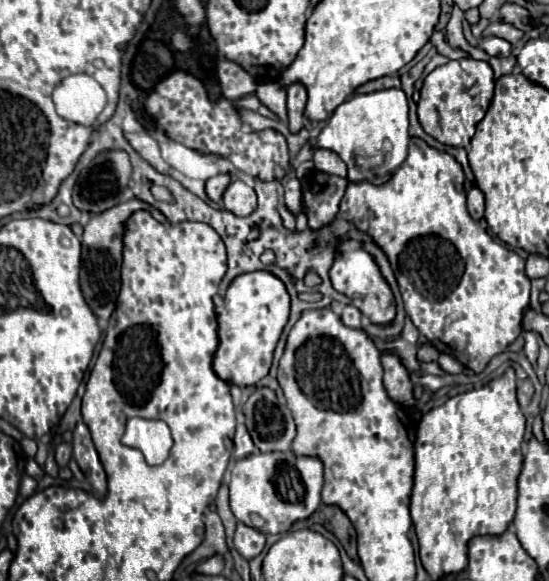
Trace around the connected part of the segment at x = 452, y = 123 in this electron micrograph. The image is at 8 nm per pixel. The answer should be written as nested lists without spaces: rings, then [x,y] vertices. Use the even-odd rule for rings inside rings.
[[[471,57],[449,61],[425,77],[421,89],[421,101],[417,105],[417,115],[423,131],[443,145],[467,147],[477,123],[485,117],[495,89],[493,69],[485,61],[475,61]]]

